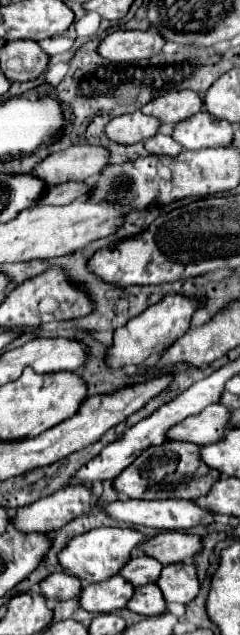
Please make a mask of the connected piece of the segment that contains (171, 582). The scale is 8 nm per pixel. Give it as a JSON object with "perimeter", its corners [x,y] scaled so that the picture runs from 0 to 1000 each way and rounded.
{"perimeter":[[[754,883],[729,890],[688,890],[654,915],[696,950],[796,950],[829,934],[821,893],[804,883]]]}

